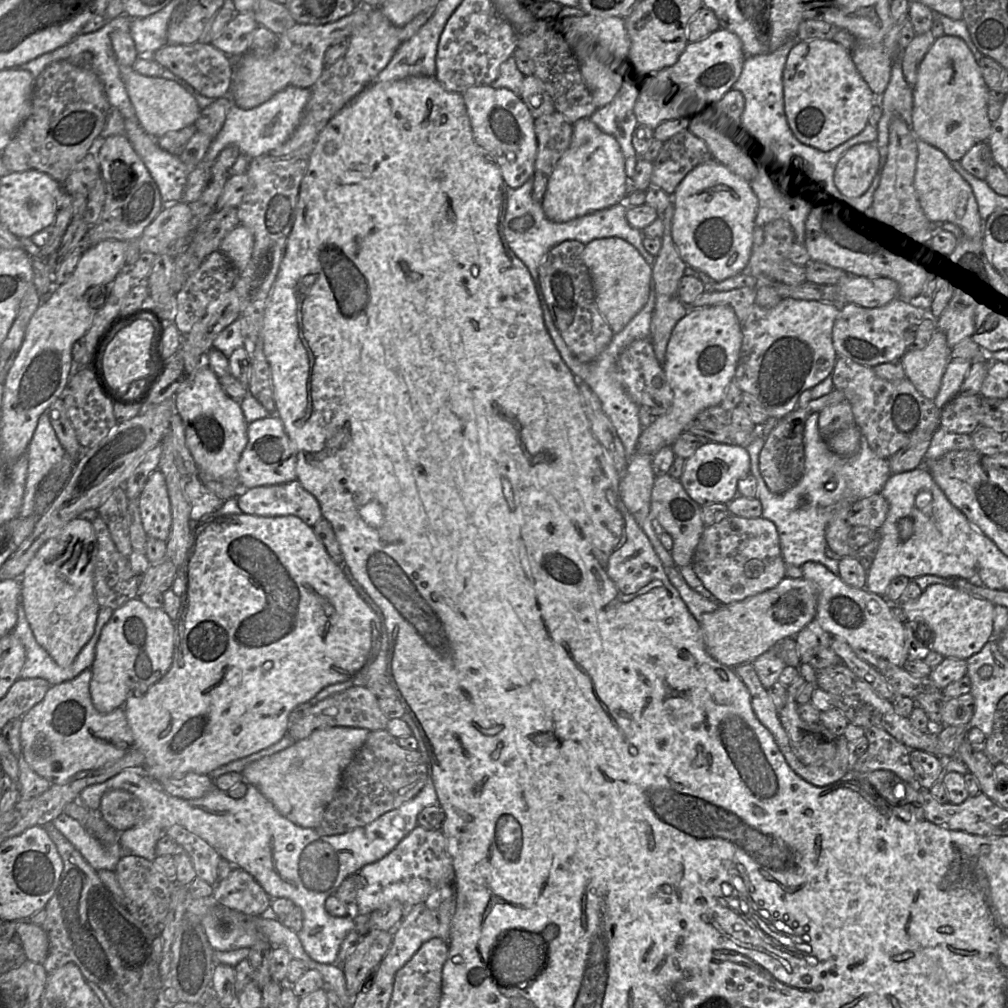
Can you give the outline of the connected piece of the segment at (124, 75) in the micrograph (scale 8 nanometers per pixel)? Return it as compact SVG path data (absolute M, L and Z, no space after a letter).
M119 65L119 72L137 121L148 135L159 138L195 124L201 109L194 97L178 83L162 77L143 76L131 66Z

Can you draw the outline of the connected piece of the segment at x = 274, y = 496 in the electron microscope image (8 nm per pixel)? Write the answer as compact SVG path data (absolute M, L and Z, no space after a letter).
M297 479L284 484L253 487L236 499L245 514L263 517L294 515L310 527L322 519L319 502Z

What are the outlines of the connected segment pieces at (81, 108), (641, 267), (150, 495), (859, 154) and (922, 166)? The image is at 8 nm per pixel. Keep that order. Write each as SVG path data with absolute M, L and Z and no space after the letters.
M58 61L35 78L31 113L3 150L1 160L7 170L37 170L62 184L72 168L86 154L103 130L111 106L103 83L90 68Z
M618 237L589 242L585 245L583 259L594 285L599 312L614 334L622 331L648 301L651 266L633 245Z
M156 469L148 476L138 503L141 522L147 537L167 542L172 514L166 481L160 470Z
M860 143L851 147L839 160L835 181L839 189L850 197L862 196L872 184L880 164L875 143Z
M917 139L917 147L914 187L925 216L936 224L945 222L956 224L964 236L983 240L985 221L980 217L971 186L957 173L942 151L921 139Z

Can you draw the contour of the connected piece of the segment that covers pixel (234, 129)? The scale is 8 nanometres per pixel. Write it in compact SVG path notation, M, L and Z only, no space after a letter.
M287 86L265 103L247 110L238 107L230 98L223 127L212 141L202 165L213 164L221 151L228 146L236 146L240 154L244 154L250 159L280 147L290 138L299 125L310 93L309 88Z

